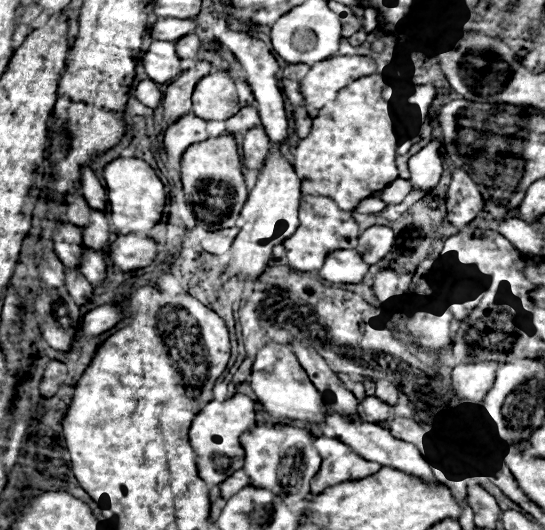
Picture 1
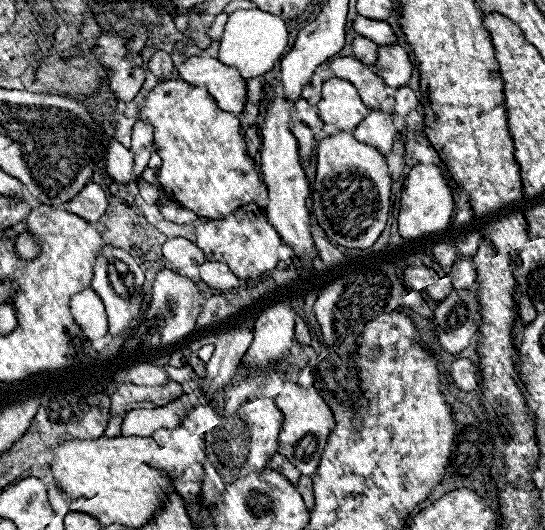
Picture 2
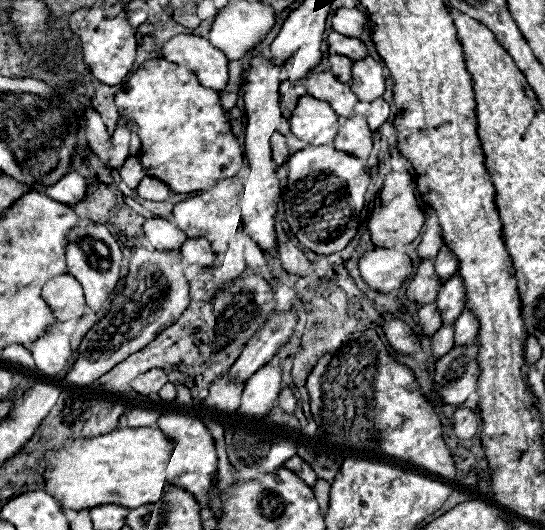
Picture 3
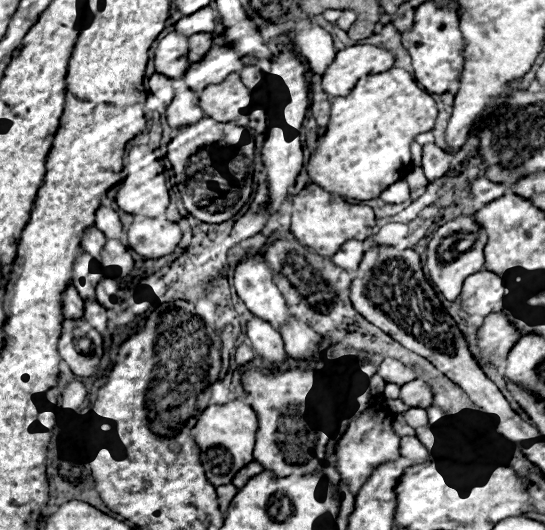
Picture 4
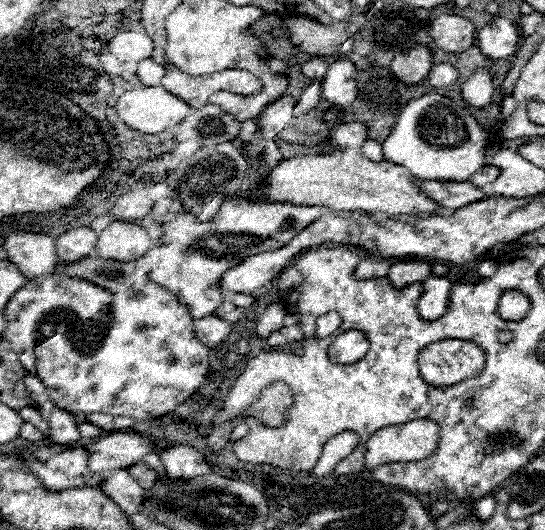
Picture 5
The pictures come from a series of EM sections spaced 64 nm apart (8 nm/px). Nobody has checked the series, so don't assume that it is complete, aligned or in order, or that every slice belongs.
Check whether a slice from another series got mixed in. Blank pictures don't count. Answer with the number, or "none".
5

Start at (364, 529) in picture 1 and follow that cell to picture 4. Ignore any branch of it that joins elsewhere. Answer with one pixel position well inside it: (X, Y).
(435, 496)

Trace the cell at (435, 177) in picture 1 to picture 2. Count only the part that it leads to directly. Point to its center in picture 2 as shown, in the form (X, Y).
(118, 164)

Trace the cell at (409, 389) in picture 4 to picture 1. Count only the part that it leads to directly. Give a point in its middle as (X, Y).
(375, 410)

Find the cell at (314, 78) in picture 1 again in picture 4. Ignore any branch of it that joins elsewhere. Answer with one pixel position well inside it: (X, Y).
(351, 63)

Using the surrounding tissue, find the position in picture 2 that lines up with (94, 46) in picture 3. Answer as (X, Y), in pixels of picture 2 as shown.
(107, 62)

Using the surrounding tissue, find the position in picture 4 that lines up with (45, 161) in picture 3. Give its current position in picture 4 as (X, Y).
(500, 166)

